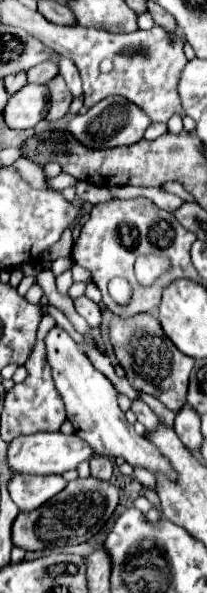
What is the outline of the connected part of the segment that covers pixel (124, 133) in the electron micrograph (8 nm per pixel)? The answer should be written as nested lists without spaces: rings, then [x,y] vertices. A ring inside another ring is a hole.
[[[105,97],[99,103],[95,103],[85,115],[75,115],[73,121],[67,125],[67,131],[71,131],[83,145],[91,149],[107,149],[137,143],[139,139],[143,139],[143,133],[149,125],[151,119],[135,103],[123,97]]]

